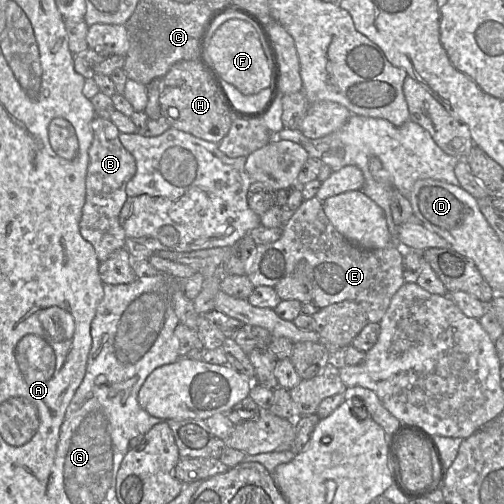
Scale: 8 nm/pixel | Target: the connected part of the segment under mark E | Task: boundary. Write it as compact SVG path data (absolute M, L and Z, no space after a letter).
M313 197L303 200L289 221L282 226L282 235L277 241L256 247L246 276L254 287L274 287L279 281L290 275L299 262L304 261L306 276L312 286L312 302L319 309L349 300L363 308L368 322L379 323L387 311L393 295L405 283L402 259L403 255L396 246L365 250L352 244L332 225L324 213L322 201Z

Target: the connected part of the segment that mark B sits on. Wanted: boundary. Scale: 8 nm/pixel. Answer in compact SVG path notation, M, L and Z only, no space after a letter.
M96 116L91 127L93 141L88 152L86 200L82 208L79 229L82 237L93 246L101 262L116 250L125 247L125 231L119 222L119 213L127 198L126 185L136 172L136 161L121 144L120 131L110 119Z

